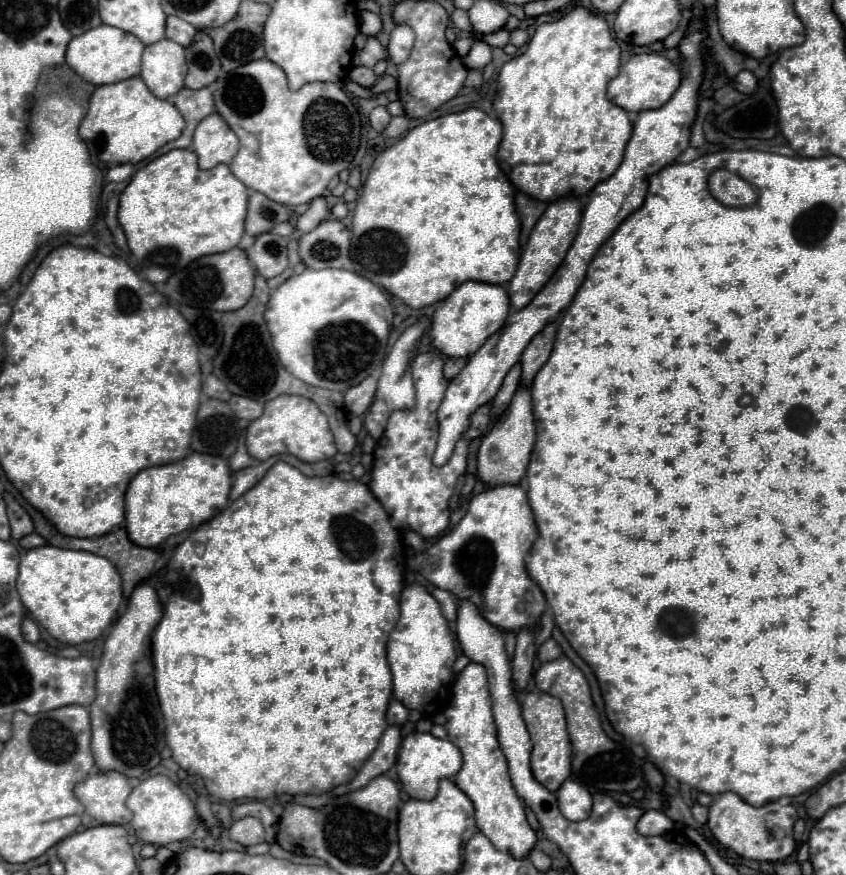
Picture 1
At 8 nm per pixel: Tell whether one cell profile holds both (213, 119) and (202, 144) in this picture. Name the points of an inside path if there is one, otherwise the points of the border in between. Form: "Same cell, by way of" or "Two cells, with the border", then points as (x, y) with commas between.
Same cell, by way of (200, 132)

